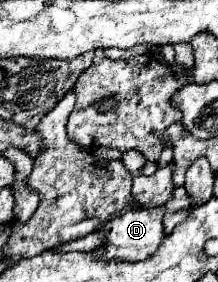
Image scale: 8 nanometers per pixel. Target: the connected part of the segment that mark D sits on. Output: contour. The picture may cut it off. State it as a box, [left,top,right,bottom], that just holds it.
[100,207,164,261]

